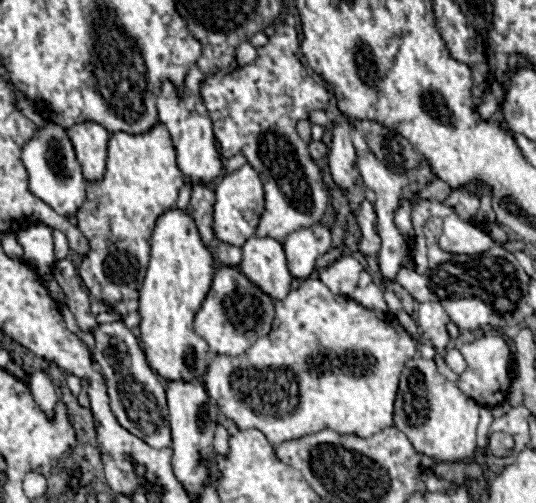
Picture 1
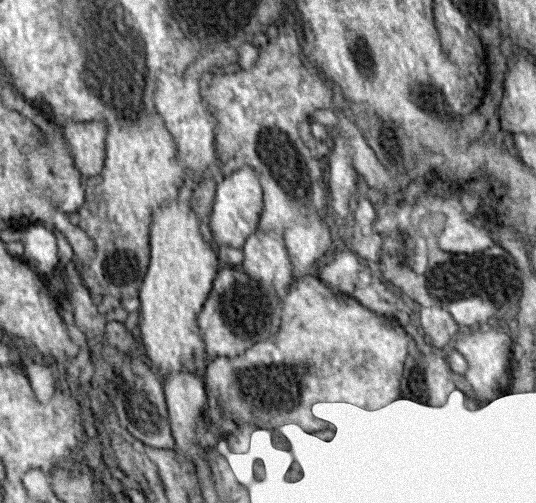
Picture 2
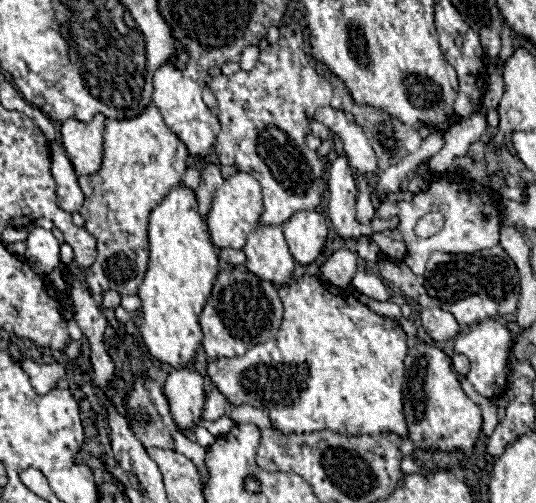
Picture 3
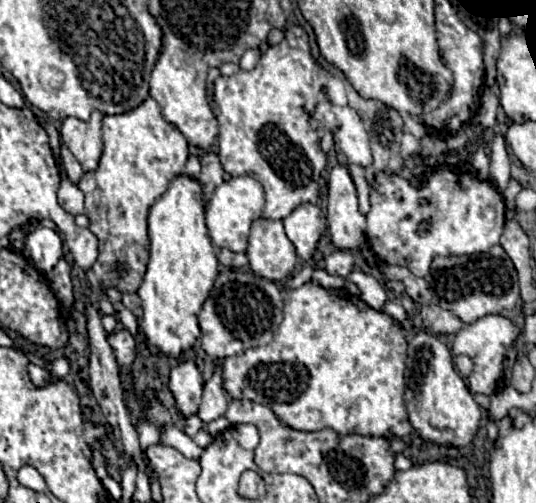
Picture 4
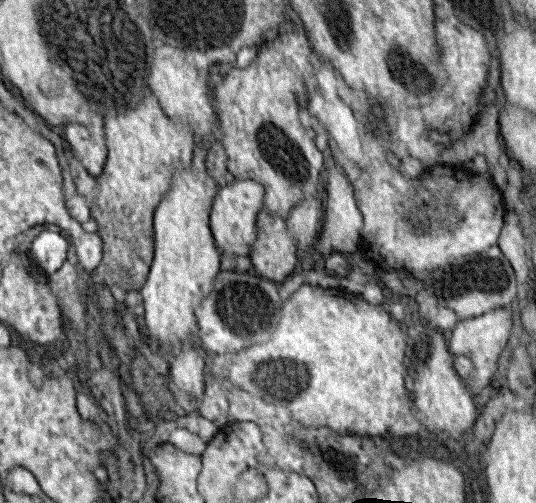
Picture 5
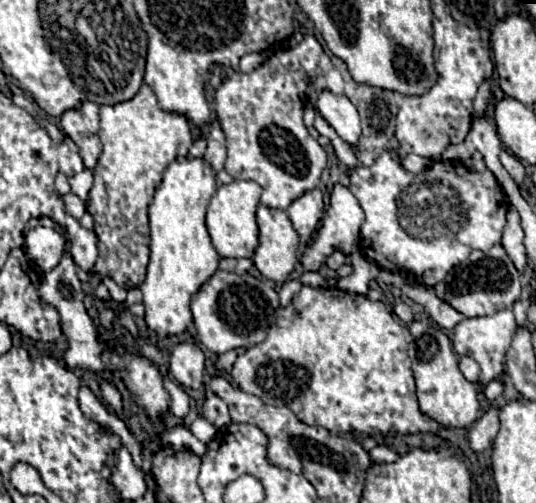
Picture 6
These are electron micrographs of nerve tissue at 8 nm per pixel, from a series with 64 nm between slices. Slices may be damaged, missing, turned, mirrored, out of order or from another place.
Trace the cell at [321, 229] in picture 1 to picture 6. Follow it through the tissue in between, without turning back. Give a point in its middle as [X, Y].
[306, 213]

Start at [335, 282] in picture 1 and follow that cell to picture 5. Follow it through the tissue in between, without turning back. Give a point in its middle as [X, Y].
[336, 263]

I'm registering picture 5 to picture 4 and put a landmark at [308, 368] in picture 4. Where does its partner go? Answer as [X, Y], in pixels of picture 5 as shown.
[308, 366]

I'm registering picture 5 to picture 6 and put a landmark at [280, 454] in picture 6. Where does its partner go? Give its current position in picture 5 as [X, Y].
[281, 451]

